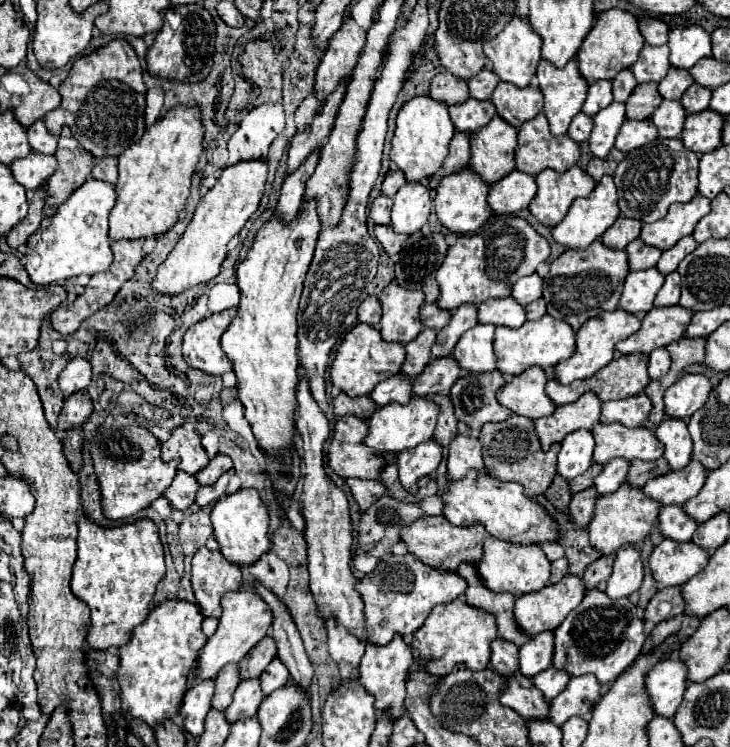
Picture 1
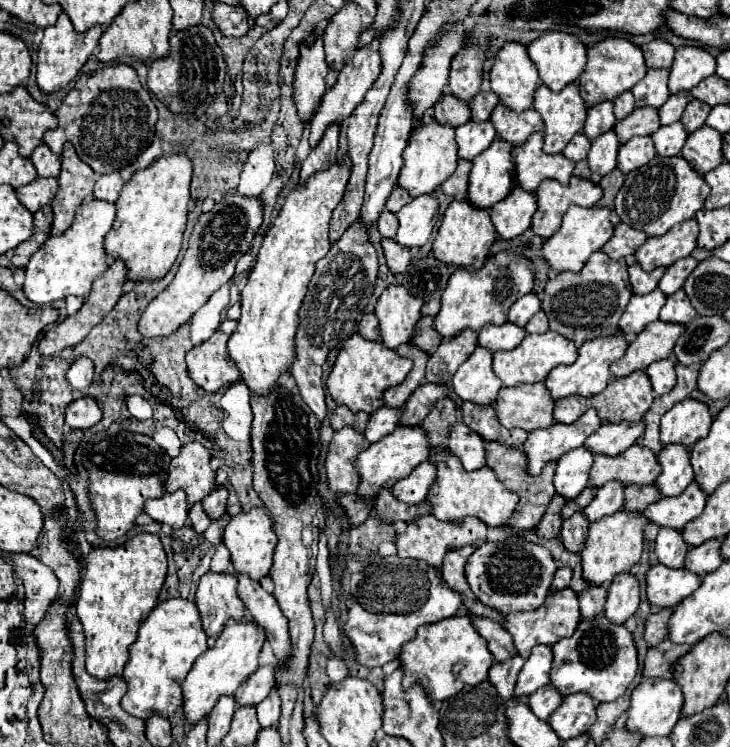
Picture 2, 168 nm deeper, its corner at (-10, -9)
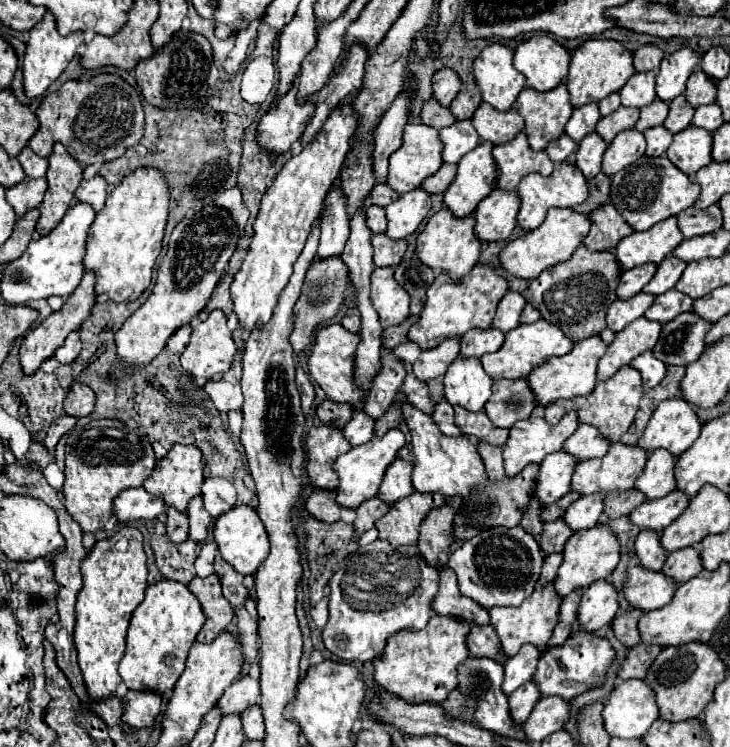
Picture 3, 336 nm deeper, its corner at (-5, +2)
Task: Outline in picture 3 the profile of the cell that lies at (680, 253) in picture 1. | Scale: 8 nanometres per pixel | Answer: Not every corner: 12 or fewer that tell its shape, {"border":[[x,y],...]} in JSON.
{"border":[[677,256],[659,264],[643,290],[659,296],[671,290],[685,266]]}

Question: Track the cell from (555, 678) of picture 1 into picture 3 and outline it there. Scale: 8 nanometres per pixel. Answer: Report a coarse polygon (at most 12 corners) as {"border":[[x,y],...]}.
{"border":[[535,680],[509,694],[511,712],[523,724],[539,702]]}

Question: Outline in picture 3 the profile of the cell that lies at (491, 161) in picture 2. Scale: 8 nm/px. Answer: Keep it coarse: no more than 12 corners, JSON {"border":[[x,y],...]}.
{"border":[[493,144],[459,160],[443,198],[455,216],[473,214],[495,188]]}

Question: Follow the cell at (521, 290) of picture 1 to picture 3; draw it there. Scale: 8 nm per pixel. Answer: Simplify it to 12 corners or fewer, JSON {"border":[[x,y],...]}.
{"border":[[507,292],[499,302],[493,326],[509,332],[519,326],[523,294]]}

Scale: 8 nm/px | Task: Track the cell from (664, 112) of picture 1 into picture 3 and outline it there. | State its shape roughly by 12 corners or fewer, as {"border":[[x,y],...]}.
{"border":[[665,126],[647,128],[647,156],[665,154],[673,134]]}

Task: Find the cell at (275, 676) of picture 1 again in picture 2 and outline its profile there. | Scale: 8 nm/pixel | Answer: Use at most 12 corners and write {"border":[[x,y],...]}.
{"border":[[276,689],[258,703],[256,717],[262,729],[276,727],[280,697]]}

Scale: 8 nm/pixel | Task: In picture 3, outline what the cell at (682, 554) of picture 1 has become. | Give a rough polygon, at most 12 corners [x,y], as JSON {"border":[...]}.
{"border":[[641,564],[629,568],[625,598],[651,612],[671,602],[677,582]]}

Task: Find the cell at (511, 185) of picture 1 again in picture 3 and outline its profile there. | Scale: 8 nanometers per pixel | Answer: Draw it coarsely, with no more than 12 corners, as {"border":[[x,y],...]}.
{"border":[[495,188],[475,210],[483,242],[507,240],[517,226],[519,192]]}

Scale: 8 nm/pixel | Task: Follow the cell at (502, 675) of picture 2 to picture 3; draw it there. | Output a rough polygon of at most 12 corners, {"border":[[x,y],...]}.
{"border":[[491,626],[469,632],[469,652],[505,664],[499,636]]}

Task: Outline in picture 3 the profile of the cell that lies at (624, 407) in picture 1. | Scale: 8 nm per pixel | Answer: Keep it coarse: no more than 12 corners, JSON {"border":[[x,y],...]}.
{"border":[[591,424],[565,442],[565,452],[579,460],[599,458],[609,440]]}

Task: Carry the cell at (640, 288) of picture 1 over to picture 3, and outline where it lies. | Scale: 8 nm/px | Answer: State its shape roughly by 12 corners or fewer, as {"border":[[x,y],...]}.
{"border":[[645,292],[629,300],[617,298],[607,312],[613,332],[645,314],[655,296]]}

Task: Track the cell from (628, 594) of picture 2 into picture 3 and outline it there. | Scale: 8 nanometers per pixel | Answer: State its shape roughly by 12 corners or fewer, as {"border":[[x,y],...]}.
{"border":[[597,580],[583,590],[579,626],[599,630],[619,610],[617,588]]}

